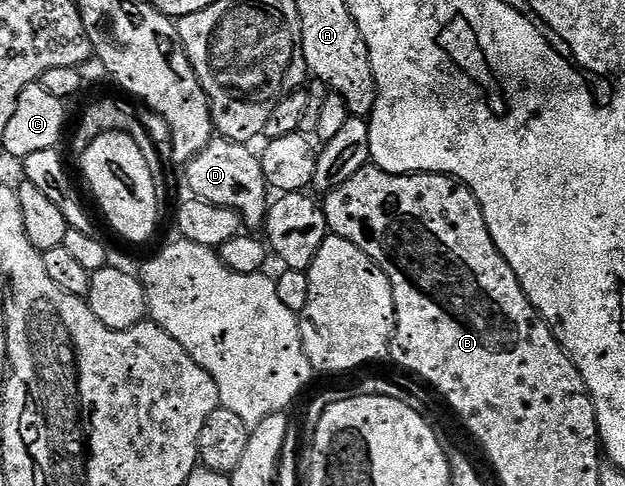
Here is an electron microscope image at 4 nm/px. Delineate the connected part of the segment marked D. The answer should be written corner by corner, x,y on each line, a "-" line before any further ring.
212,139
204,149
199,152
196,157
192,157
186,162
187,169
187,185
191,188
190,196
200,201
208,201
214,205
221,207
229,207
233,211
239,213
239,220
244,226
247,225
248,230
259,231
264,228
267,211
269,208
269,186
265,179
265,171
259,162
260,154
251,150
250,144
241,141
228,141
226,139

